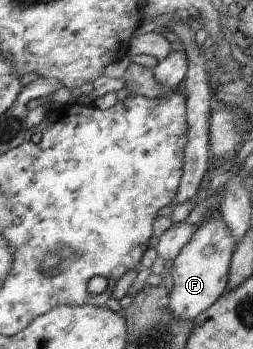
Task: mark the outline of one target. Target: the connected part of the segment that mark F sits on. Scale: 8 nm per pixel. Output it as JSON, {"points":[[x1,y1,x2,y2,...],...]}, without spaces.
{"points":[[217,214,198,227,195,237,183,247,181,254,169,269,174,286,169,294,171,313,183,321,195,321,211,309,211,305,222,296,227,285,227,275,231,255,234,251,234,237,226,223]]}

